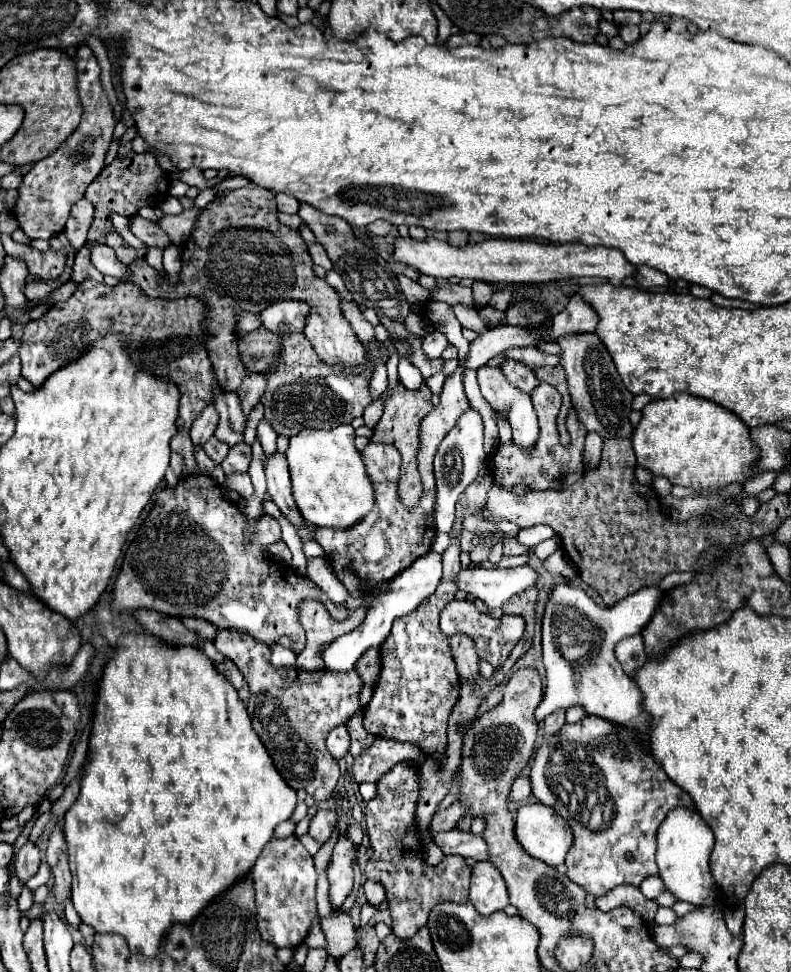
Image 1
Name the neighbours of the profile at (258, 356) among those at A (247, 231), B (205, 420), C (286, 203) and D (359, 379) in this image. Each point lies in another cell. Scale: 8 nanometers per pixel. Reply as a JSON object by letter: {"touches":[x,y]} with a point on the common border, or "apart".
{"A":{"touches":[238,354]},"B":"apart","C":"apart","D":{"touches":[276,358]}}

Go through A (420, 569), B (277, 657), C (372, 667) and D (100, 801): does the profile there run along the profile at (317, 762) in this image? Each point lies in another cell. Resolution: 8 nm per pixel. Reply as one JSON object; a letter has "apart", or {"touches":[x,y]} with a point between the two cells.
{"A":{"touches":[338,671]},"B":{"touches":[277,666]},"C":{"touches":[359,675]},"D":{"touches":[267,751]}}

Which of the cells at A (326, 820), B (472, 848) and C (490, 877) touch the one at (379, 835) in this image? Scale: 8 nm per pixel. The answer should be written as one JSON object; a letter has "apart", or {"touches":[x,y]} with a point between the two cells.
{"A":"apart","B":{"touches":[455,854]},"C":{"touches":[469,883]}}

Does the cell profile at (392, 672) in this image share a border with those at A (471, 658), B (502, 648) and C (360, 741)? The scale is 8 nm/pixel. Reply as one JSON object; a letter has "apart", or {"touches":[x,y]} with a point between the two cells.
{"A":{"touches":[453,658]},"B":{"touches":[438,618]},"C":{"touches":[363,724]}}

